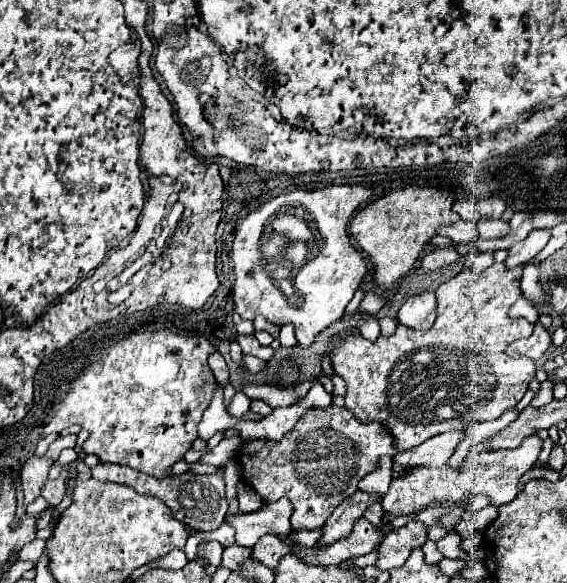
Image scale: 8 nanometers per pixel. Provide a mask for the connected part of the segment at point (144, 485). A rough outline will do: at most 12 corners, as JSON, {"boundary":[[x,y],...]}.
{"boundary":[[99,463],[92,477],[161,499],[191,531],[227,515],[223,471],[155,479]]}

